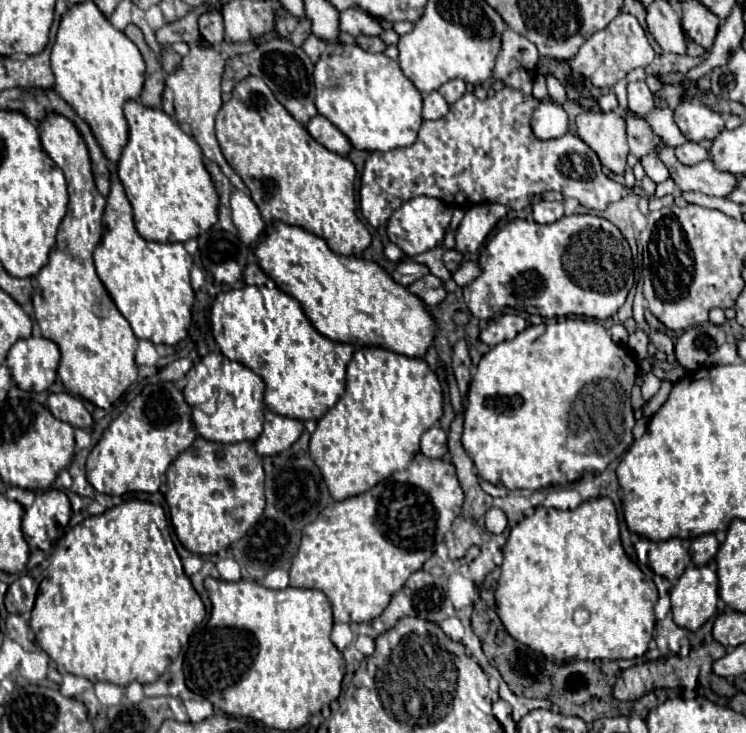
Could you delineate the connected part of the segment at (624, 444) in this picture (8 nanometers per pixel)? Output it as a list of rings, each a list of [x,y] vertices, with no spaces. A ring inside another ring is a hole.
[[[564,317],[564,319],[550,319],[542,325],[530,325],[514,339],[498,343],[486,355],[482,355],[478,371],[470,383],[468,405],[464,411],[464,435],[462,435],[464,449],[470,453],[482,479],[490,481],[492,485],[504,485],[506,489],[538,491],[556,483],[570,485],[584,471],[602,473],[605,469],[594,471],[598,452],[596,449],[592,451],[592,445],[567,443],[570,405],[578,395],[578,389],[582,389],[586,381],[596,379],[618,381],[626,393],[624,407],[620,409],[620,415],[624,417],[624,423],[620,423],[622,431],[620,455],[622,455],[634,441],[632,429],[636,420],[631,407],[630,393],[636,375],[638,375],[638,359],[634,357],[634,353],[630,357],[628,351],[622,345],[614,343],[608,331],[596,321]]]

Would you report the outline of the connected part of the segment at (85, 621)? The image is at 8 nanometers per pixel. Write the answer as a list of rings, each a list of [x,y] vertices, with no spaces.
[[[138,499],[124,501],[122,505],[112,507],[112,509],[104,511],[102,515],[94,515],[94,517],[84,519],[80,525],[70,529],[58,541],[58,545],[56,545],[56,549],[52,553],[50,565],[44,571],[44,579],[40,583],[36,605],[34,605],[32,617],[30,617],[30,629],[36,635],[36,643],[50,655],[50,659],[58,665],[60,673],[80,675],[80,677],[86,677],[92,683],[108,681],[108,683],[114,683],[114,685],[120,685],[120,687],[126,687],[132,681],[154,683],[166,671],[166,667],[172,663],[172,659],[180,653],[182,643],[188,641],[188,637],[195,631],[194,627],[206,616],[204,603],[202,603],[200,595],[194,591],[194,587],[192,587],[192,583],[190,583],[190,579],[186,577],[186,571],[184,571],[184,563],[182,561],[186,557],[190,557],[190,555],[192,553],[185,549],[185,555],[182,555],[180,558],[169,534],[169,523],[162,507],[154,505],[150,501],[138,501]]]

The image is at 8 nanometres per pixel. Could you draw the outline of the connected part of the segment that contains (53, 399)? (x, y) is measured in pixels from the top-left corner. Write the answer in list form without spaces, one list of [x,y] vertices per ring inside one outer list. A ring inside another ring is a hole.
[[[52,393],[48,397],[46,405],[54,413],[54,417],[58,417],[60,421],[70,423],[72,427],[88,429],[92,425],[92,415],[86,411],[86,407],[82,405],[82,401],[78,397],[74,397],[74,395]]]

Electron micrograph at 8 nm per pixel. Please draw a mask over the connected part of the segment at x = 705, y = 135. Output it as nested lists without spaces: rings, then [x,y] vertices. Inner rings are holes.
[[[682,101],[678,109],[674,109],[676,125],[688,141],[700,143],[702,139],[714,139],[724,129],[724,119],[720,113],[712,111],[700,101]]]

